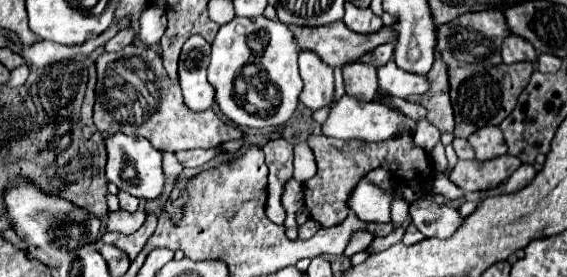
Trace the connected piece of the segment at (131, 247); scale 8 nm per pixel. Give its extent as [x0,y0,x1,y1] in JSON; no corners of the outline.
[101,213,157,261]

